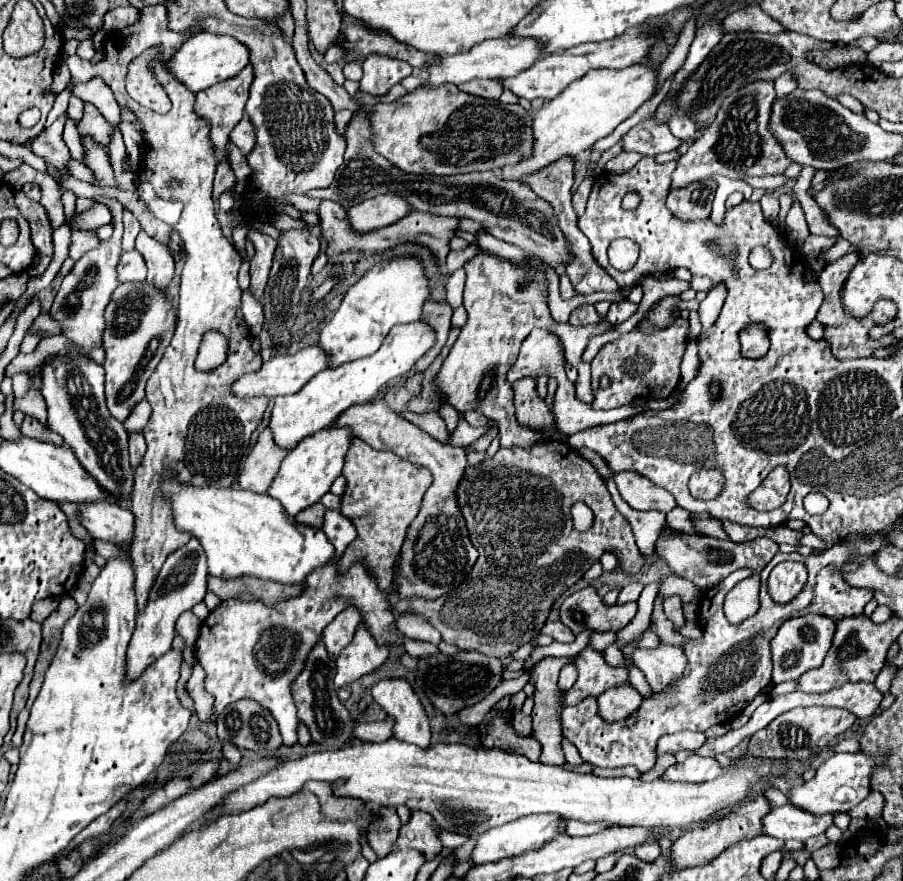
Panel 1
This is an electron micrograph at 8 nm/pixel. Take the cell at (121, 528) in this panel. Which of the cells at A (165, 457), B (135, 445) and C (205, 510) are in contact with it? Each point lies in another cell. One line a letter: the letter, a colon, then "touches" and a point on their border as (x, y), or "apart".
A: touches (134, 525)
B: apart
C: apart

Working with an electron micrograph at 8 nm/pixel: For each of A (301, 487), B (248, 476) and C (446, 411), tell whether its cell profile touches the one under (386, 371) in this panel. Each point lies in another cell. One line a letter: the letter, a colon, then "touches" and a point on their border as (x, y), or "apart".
A: touches (309, 437)
B: touches (274, 441)
C: apart

